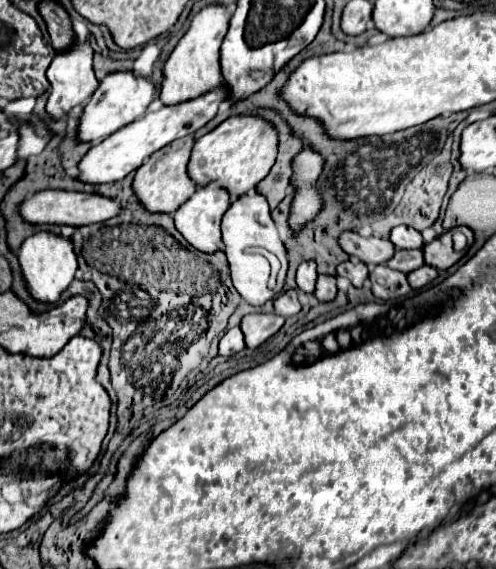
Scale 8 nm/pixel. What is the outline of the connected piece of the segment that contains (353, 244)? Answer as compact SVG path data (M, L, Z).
M341 232L339 246L353 258L359 258L367 266L377 266L393 256L393 244L383 238L363 238L357 232Z

